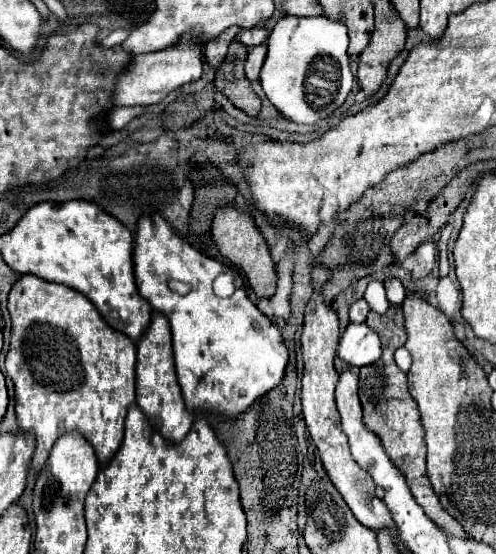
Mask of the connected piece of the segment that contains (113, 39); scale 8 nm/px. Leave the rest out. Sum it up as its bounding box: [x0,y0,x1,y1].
[99,29,130,48]

